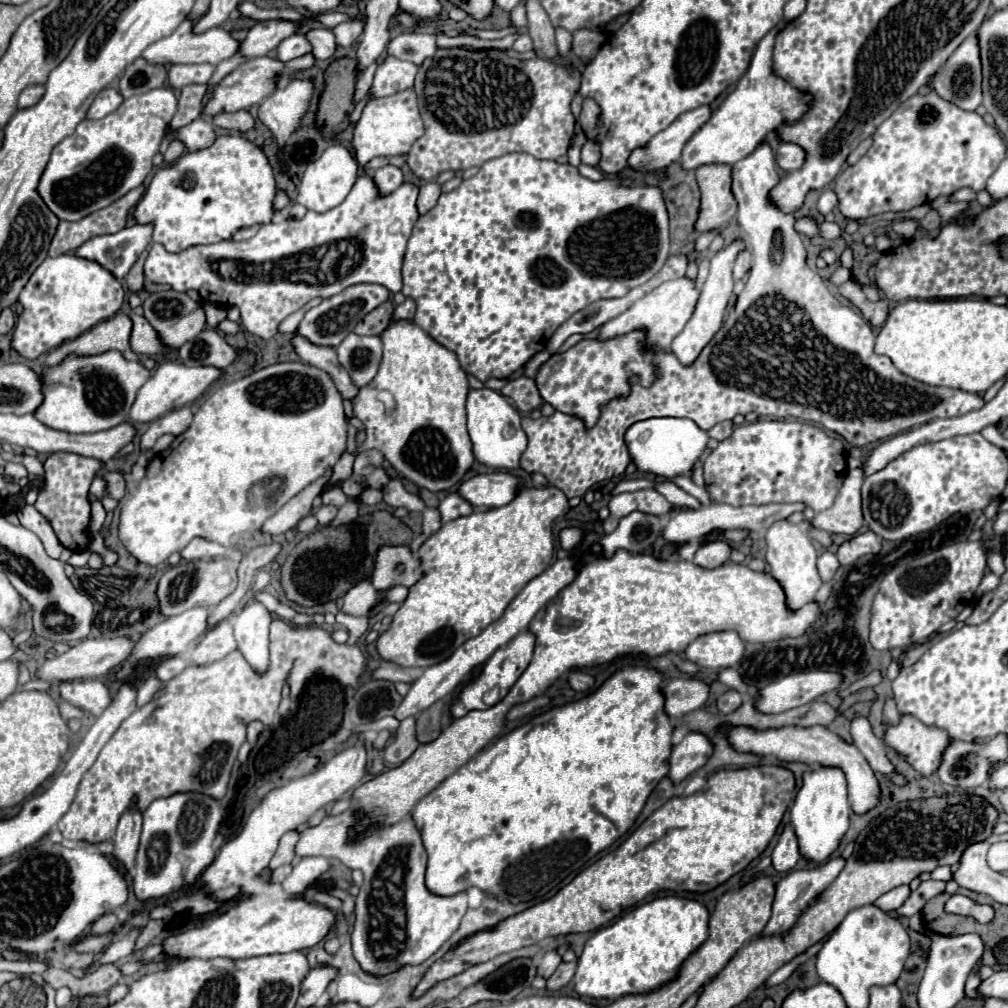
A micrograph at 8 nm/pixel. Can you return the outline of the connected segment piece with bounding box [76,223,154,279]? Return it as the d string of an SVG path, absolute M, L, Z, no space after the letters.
M136 223L112 235L100 235L78 247L76 255L100 263L116 279L122 279L152 241L152 229L152 223Z

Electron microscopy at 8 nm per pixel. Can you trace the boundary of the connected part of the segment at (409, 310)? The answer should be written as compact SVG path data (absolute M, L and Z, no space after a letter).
M406 299L402 305L396 305L392 319L394 321L412 321L416 313L416 303L412 299Z

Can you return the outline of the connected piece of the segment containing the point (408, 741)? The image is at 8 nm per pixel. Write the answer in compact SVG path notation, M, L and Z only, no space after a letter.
M408 717L394 731L394 739L386 747L384 761L388 765L400 765L404 759L408 759L412 755L412 751L416 747L418 747L418 739L416 739L416 719L414 717Z

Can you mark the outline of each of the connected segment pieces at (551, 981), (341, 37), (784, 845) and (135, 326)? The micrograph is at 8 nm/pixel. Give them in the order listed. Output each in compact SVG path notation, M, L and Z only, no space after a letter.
M572 961L572 963L560 963L560 967L554 971L554 975L546 979L546 989L548 991L562 989L564 985L570 983L570 979L574 977L574 971L576 971L576 961Z
M350 19L332 29L338 47L350 47L360 37L362 31L364 31L364 23L360 19Z
M788 825L780 839L778 839L778 845L774 847L774 853L772 853L772 867L780 873L786 873L790 869L796 867L800 859L800 851L798 851L798 839L794 835L794 829Z
M130 313L132 319L132 333L130 333L130 347L136 355L158 355L158 353L168 353L168 349L156 339L156 331L152 331L150 323L136 315Z

